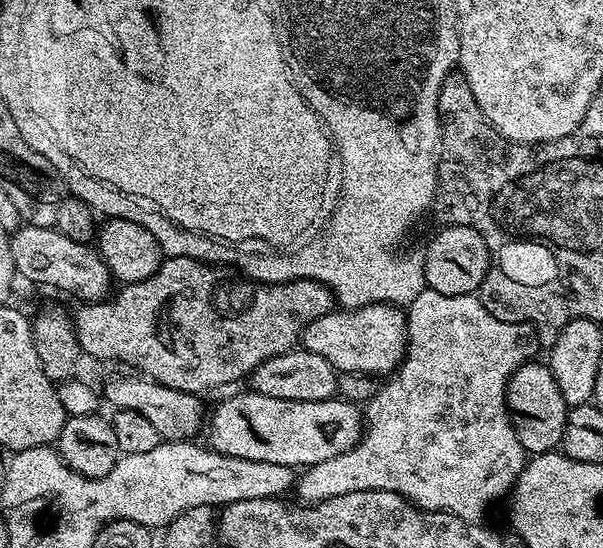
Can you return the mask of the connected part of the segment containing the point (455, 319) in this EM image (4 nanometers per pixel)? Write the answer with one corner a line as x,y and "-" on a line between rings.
426,288
415,296
415,300
407,307
407,317
405,320
405,331
409,341
405,347
405,359
400,366
393,371
389,382
378,389
377,394
364,407
363,410
363,430
361,438
356,446
351,447
347,452
335,456
331,460
323,460
323,464
315,464
304,471
305,474
296,479
295,494
298,494
300,501
305,504
331,500
335,496
343,496
347,492
359,492
360,490
386,490
395,492
403,496
414,506
420,506
422,510
442,510
448,514
459,516
459,520
467,520
478,524
484,523
485,513
492,508
493,502
497,502
506,497
512,491
513,485
517,483
517,478
521,475
521,469
525,467
527,461
527,451
521,447
519,436
513,427
513,421
509,419
509,410
505,406
505,389
513,375
519,367
526,362
538,357
539,343
537,333
528,322
504,322
491,312
487,312
484,301
477,294
463,294
461,296
445,296
434,290

